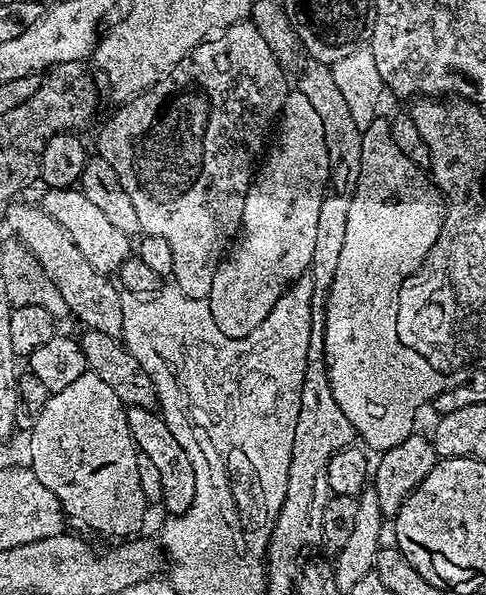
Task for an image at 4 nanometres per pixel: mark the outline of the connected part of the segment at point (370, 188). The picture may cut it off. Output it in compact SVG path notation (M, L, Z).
M378 115L366 129L361 130L361 142L363 143L361 174L351 203L351 212L347 215L347 236L343 243L343 251L339 254L339 268L335 271L335 279L329 288L329 302L325 308L325 362L329 368L329 378L331 379L331 395L335 395L335 403L339 403L343 415L347 415L347 419L351 419L358 438L362 442L365 440L366 443L364 442L364 444L370 450L384 451L403 443L403 439L414 436L413 420L416 419L421 405L428 406L433 398L440 395L440 391L437 389L437 381L433 377L429 377L429 369L421 369L421 363L413 365L413 361L411 361L413 353L401 353L401 336L398 336L398 333L401 328L399 322L402 288L405 286L407 275L411 271L415 271L415 267L419 267L424 263L428 252L431 251L431 247L435 244L435 239L439 237L440 228L443 227L447 202L442 197L441 190L433 184L432 176L427 175L422 166L411 163L411 159L407 159L407 155L403 155L403 151L399 151L399 146L395 144L395 139L391 133L391 124L388 120L384 121L384 116Z

